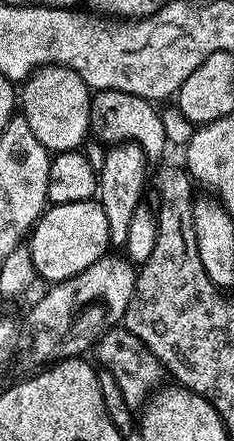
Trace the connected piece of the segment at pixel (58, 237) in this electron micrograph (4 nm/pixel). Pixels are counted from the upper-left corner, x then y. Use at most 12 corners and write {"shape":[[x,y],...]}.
{"shape":[[100,201],[50,205],[28,239],[33,272],[77,277],[110,249]]}

